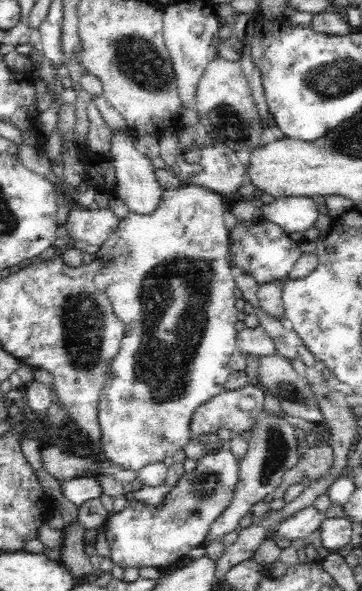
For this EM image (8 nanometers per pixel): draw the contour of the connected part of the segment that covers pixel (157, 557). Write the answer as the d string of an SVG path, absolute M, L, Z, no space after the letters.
M221 445L209 449L201 459L196 460L195 467L189 473L183 474L179 483L169 491L167 499L161 506L153 506L137 499L128 501L126 509L121 513L113 513L112 519L103 527L107 542L111 548L113 565L124 567L156 567L158 569L180 564L193 547L198 547L206 541L210 525L233 501L236 485L239 479L239 459L231 451L230 446Z

